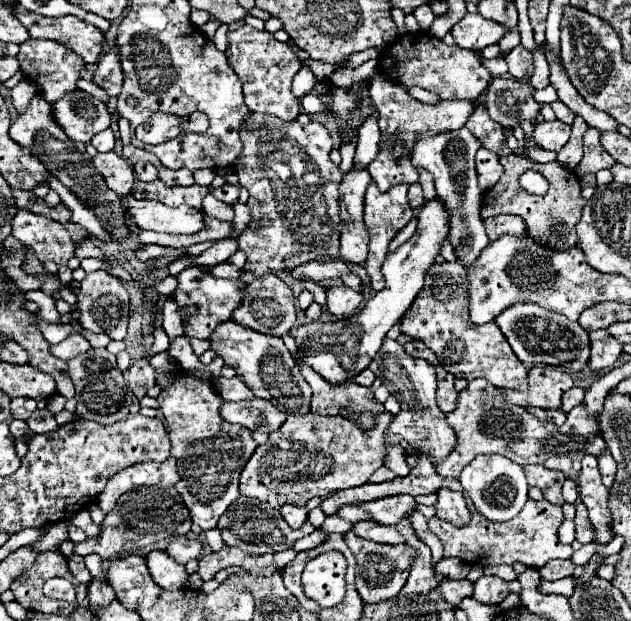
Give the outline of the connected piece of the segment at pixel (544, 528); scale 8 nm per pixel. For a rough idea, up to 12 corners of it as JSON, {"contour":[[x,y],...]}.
{"contour":[[529,499],[505,523],[475,511],[465,527],[433,516],[443,555],[469,565],[571,559],[559,505]]}

